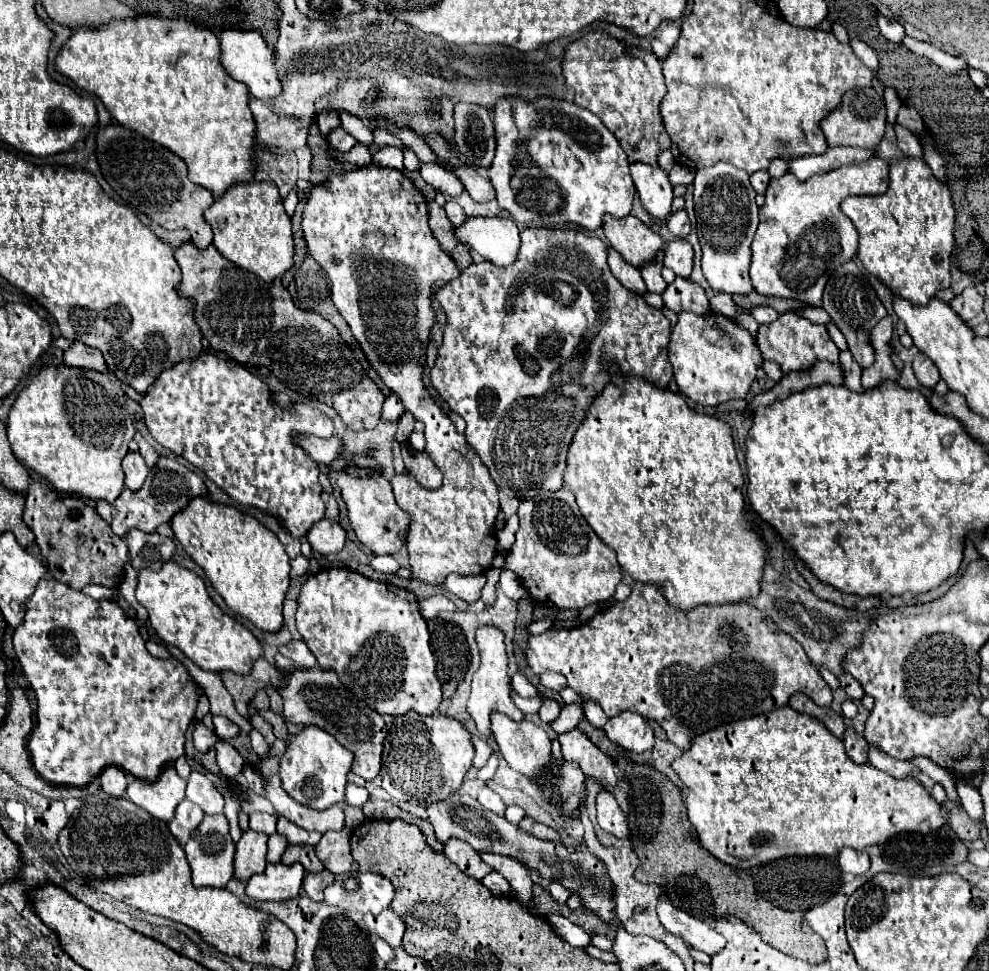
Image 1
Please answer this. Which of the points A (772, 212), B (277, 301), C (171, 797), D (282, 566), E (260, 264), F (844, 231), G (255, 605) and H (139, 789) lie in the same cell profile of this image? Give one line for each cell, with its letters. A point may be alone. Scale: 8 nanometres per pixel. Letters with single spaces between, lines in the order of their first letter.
A F
B
C H
D G
E

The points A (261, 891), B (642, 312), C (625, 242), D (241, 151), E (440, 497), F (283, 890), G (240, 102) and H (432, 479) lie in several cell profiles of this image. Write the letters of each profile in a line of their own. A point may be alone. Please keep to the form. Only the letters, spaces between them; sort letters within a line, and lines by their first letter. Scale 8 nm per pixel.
A F
B
C
D G
E
H

